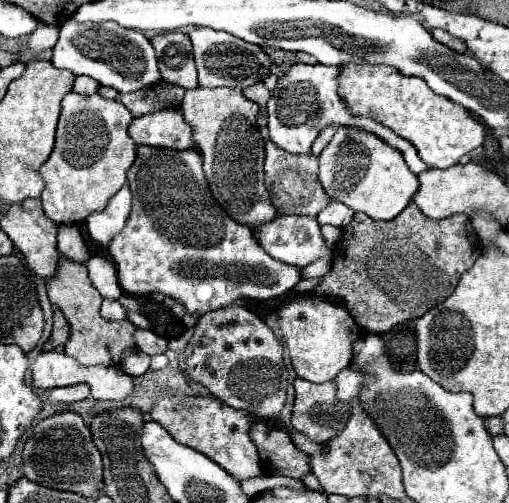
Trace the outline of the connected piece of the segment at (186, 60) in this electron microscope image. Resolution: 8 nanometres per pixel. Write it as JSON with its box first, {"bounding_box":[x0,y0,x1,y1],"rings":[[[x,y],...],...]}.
{"bounding_box":[151,33,197,89],"rings":[[[161,33],[151,37],[151,45],[157,53],[157,63],[161,77],[167,83],[179,85],[183,89],[195,89],[197,71],[191,55],[191,41],[185,33]]]}

